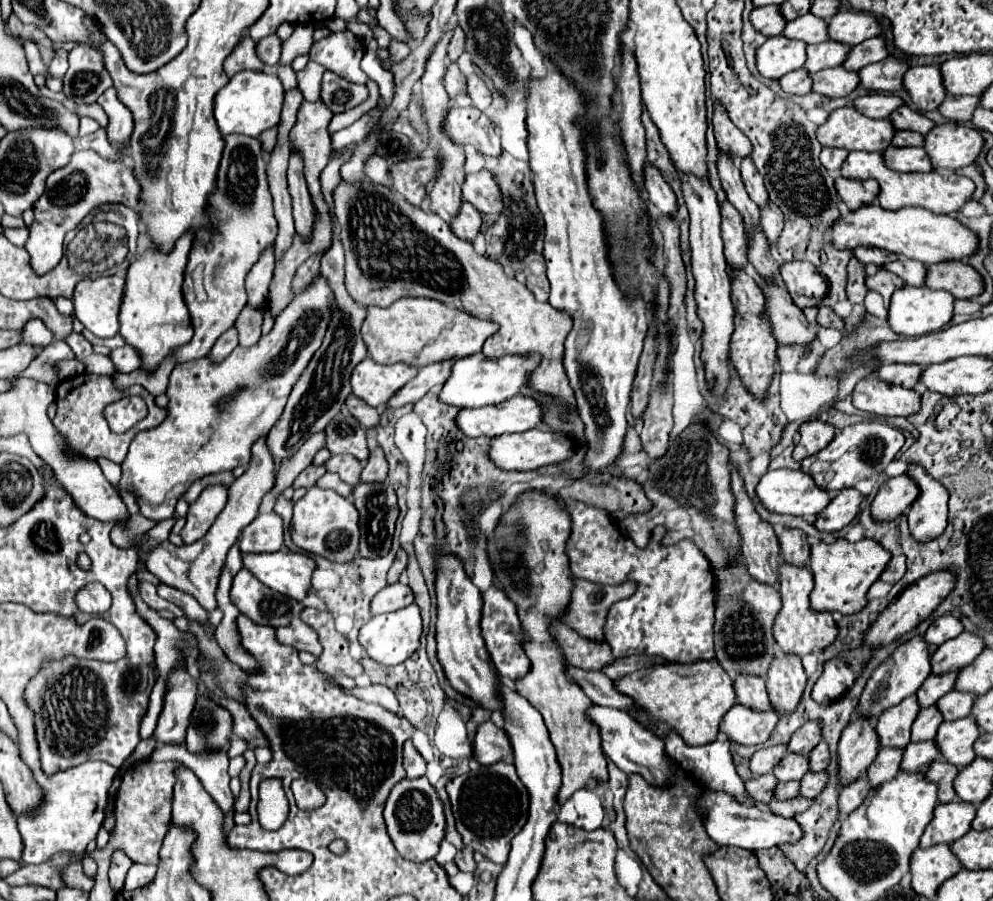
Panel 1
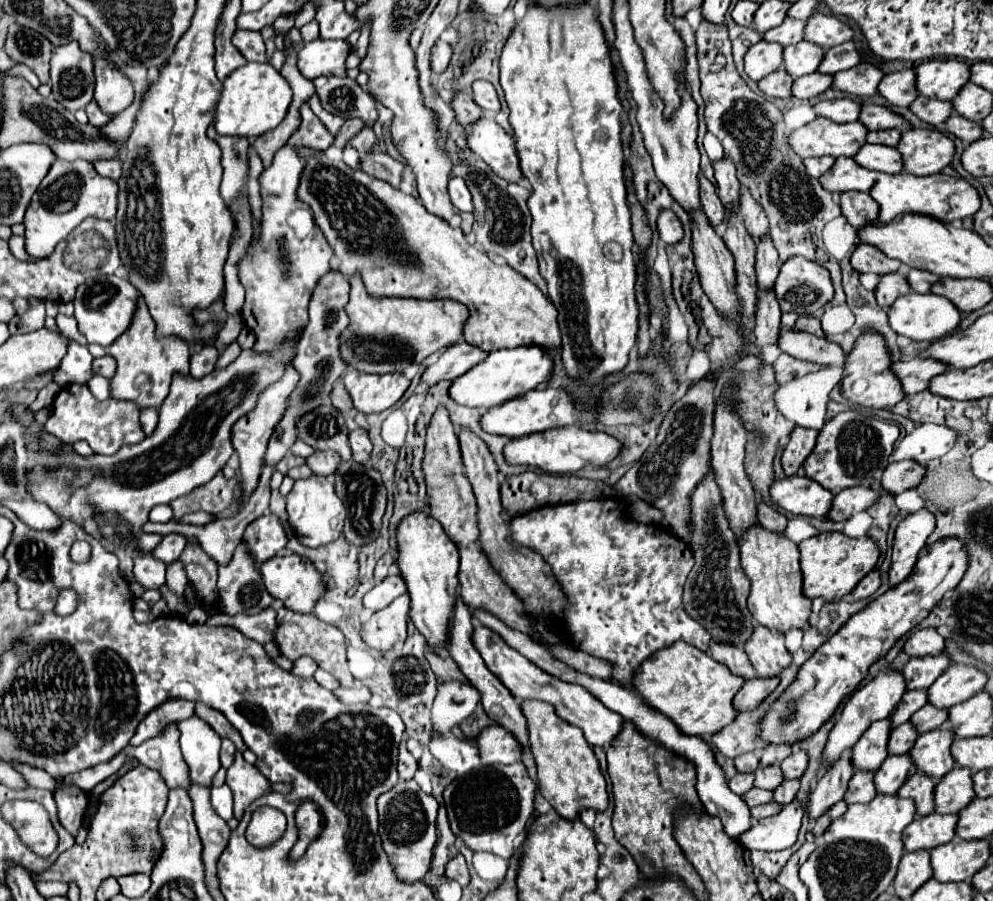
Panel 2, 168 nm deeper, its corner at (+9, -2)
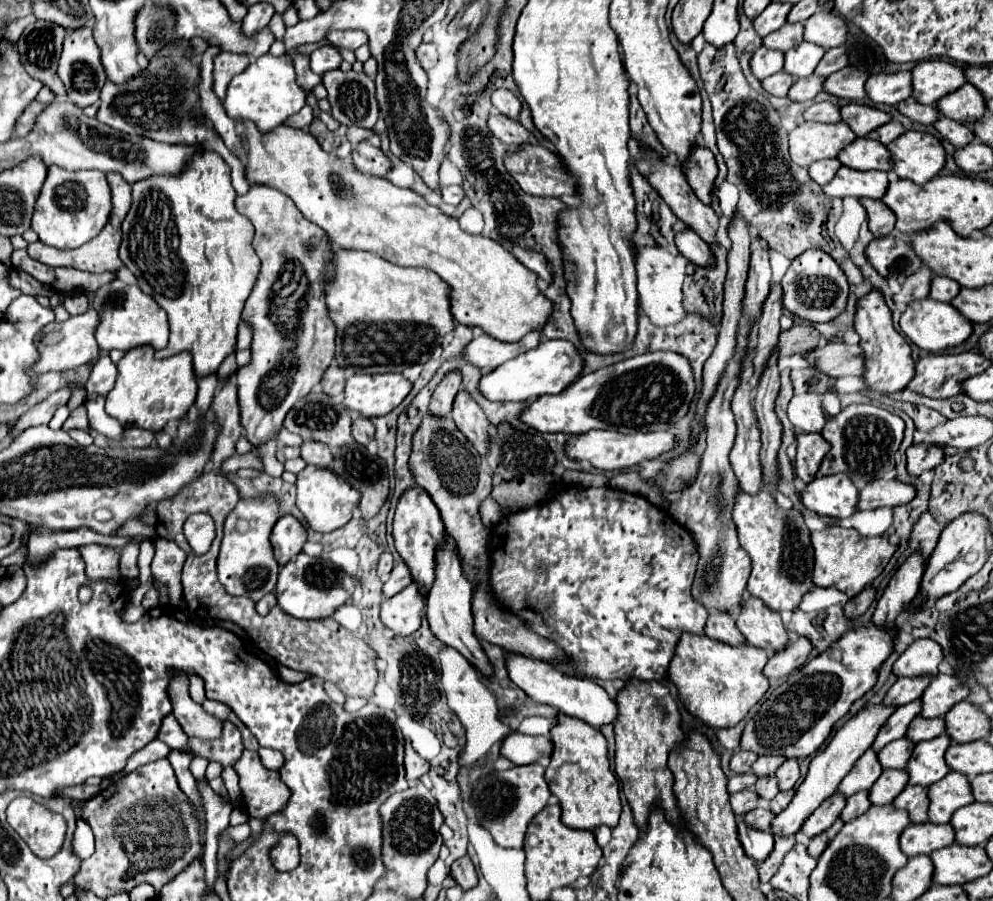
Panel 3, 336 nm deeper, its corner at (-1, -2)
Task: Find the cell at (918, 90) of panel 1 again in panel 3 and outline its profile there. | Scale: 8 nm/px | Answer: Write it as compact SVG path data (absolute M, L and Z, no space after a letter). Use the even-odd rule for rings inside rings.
M899 71L899 73L879 73L871 75L865 81L865 93L873 103L885 103L885 105L897 105L897 101L905 101L911 95L911 73Z

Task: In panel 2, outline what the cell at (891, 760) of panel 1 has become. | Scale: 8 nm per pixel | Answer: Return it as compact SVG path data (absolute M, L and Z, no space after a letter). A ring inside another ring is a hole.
M855 771L855 775L849 781L849 789L845 793L845 801L847 803L867 803L877 795L875 789L875 773L859 773Z

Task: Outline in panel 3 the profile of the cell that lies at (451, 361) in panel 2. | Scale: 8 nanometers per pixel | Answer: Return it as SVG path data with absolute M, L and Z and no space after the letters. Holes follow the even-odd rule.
M533 329L529 331L521 341L517 343L505 343L505 341L497 341L493 337L489 337L487 333L483 333L481 337L473 339L467 347L465 347L465 359L481 369L495 369L501 363L515 359L517 355L535 349L541 341L541 331Z

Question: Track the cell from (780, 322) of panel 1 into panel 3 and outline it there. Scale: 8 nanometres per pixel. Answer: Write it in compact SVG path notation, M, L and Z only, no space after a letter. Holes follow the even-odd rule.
M827 343L823 349L815 349L805 357L817 361L815 367L833 379L847 375L863 377L865 373L865 355L859 345Z

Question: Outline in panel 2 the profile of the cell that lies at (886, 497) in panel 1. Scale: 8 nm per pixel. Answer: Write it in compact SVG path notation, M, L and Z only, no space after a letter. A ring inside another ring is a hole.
M915 461L893 463L893 465L887 465L887 469L883 471L881 485L889 495L897 497L899 493L903 493L907 489L915 489L921 483L923 473L925 473L925 469Z

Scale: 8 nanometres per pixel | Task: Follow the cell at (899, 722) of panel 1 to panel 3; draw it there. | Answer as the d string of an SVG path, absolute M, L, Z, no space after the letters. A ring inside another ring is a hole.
M873 749L865 751L857 763L853 765L853 769L849 771L849 775L839 783L837 791L843 797L851 797L853 793L859 791L869 791L871 785L877 781L877 777L881 775L883 767L877 763L877 753Z

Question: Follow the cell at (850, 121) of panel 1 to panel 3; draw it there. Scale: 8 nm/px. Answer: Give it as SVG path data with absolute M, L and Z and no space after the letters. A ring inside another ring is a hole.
M801 123L789 131L789 157L795 165L809 167L815 161L837 157L855 139L845 123Z

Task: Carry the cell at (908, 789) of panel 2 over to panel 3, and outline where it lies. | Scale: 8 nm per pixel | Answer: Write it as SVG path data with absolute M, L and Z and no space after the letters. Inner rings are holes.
M907 785L901 795L895 797L893 805L897 809L905 809L911 817L911 823L925 823L927 821L927 807L929 807L929 797L927 789L919 785Z

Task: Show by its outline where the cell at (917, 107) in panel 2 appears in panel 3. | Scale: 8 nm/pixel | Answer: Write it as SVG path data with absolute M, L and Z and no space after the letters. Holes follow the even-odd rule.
M913 97L901 101L897 105L897 111L905 117L909 117L911 121L915 123L921 123L921 125L933 125L939 111L935 109L935 105L923 105L923 103L917 103Z

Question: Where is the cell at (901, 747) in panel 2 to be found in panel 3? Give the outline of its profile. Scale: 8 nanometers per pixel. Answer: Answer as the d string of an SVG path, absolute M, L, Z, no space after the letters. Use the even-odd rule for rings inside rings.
M897 739L889 743L885 749L881 749L877 753L877 759L883 769L905 769L911 751L913 751L913 743L909 739Z

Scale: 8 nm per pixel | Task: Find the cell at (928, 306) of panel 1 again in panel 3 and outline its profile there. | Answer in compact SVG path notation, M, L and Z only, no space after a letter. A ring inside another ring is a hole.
M931 297L921 301L911 301L907 309L901 313L899 327L919 349L927 353L941 353L945 349L959 347L973 333L973 323L967 321L951 303L939 303L939 301L933 301Z

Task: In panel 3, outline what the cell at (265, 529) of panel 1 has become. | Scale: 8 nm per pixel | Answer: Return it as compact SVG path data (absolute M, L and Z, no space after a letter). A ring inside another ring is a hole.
M283 515L271 533L271 545L277 563L285 565L293 557L297 557L305 541L307 541L307 529L293 515Z

